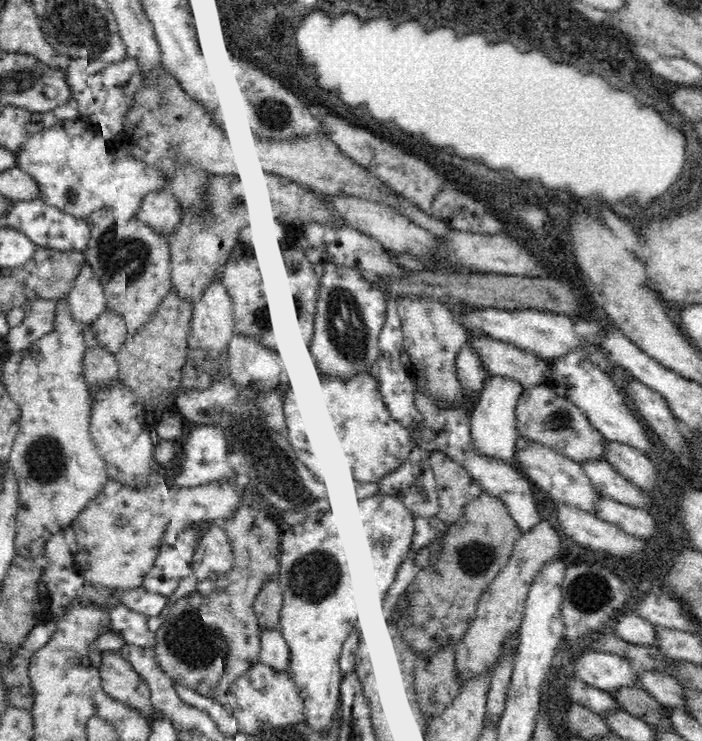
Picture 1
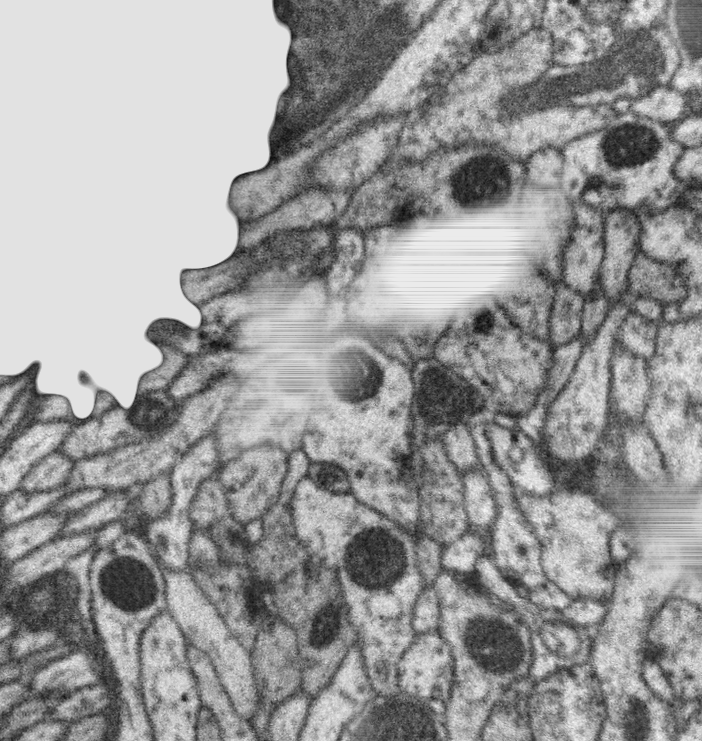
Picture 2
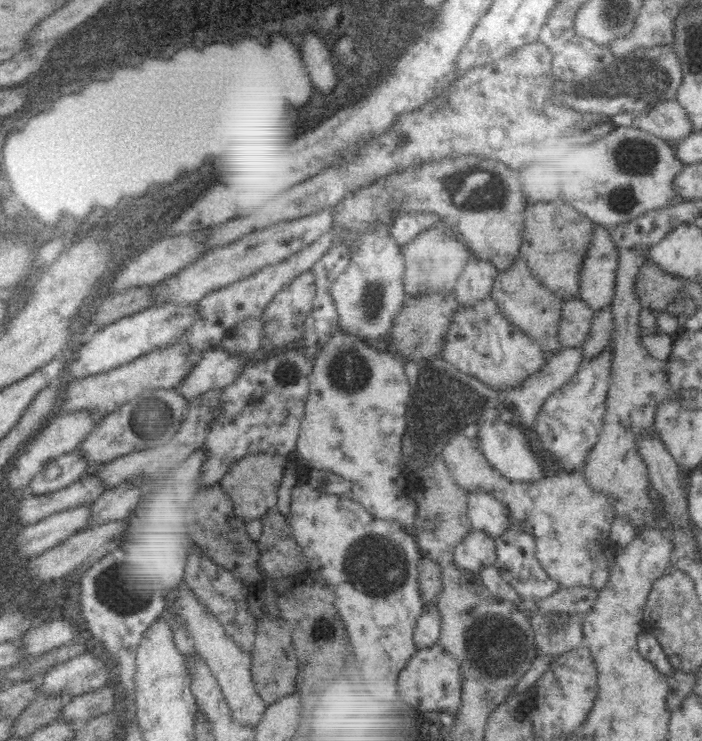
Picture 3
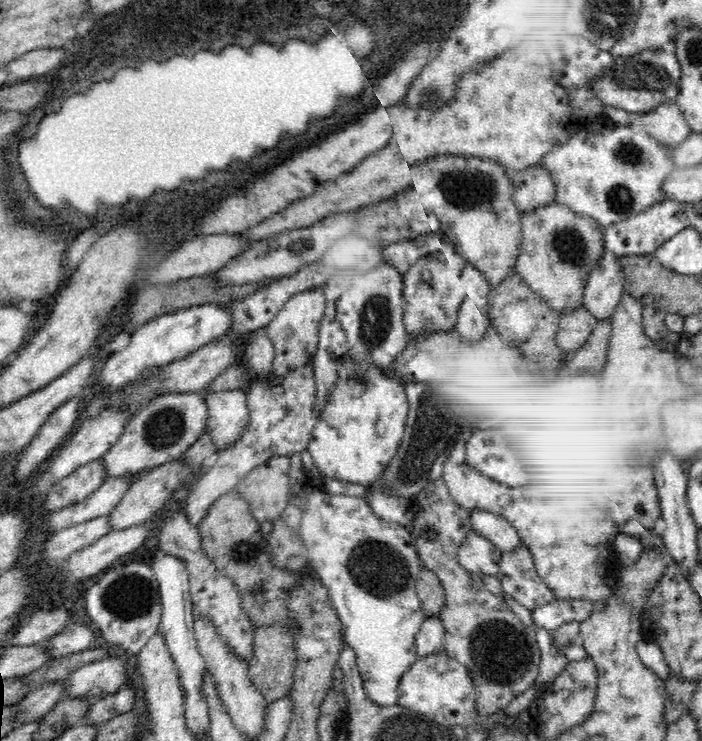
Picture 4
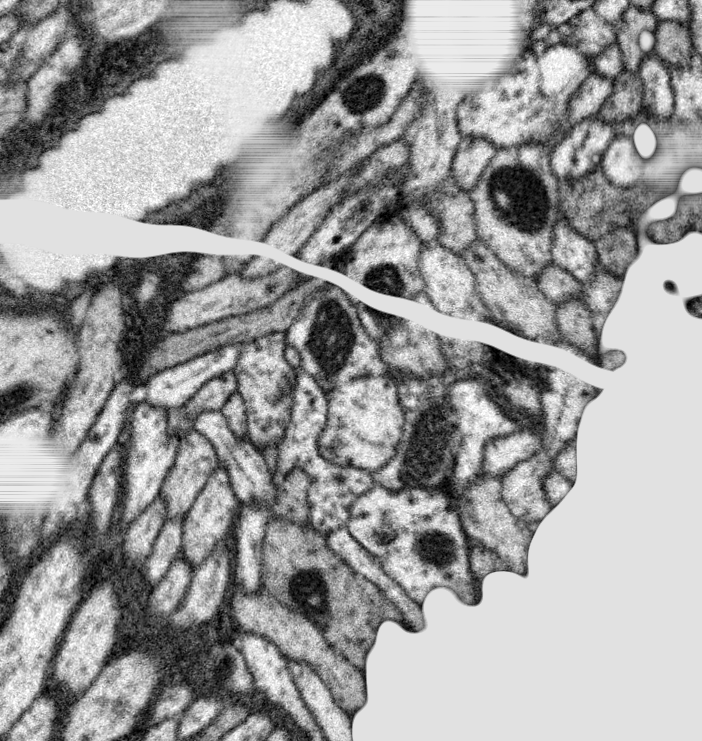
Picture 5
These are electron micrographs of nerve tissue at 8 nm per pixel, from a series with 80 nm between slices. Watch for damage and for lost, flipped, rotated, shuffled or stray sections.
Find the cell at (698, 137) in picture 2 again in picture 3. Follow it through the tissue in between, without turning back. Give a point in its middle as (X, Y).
(699, 146)

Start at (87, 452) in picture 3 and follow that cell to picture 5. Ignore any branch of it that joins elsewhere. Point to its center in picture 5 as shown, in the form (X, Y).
(197, 458)

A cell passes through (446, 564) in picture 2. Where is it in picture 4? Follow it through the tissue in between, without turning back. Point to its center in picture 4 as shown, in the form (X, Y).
(478, 555)

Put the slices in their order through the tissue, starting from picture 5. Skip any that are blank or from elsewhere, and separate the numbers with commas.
5, 1, 4, 3, 2

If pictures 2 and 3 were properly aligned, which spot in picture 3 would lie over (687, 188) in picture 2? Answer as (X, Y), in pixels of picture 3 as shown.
(695, 202)

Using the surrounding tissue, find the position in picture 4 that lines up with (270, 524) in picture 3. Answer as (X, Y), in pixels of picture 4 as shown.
(275, 525)

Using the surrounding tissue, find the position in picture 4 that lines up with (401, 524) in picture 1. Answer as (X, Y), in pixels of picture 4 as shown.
(318, 520)

